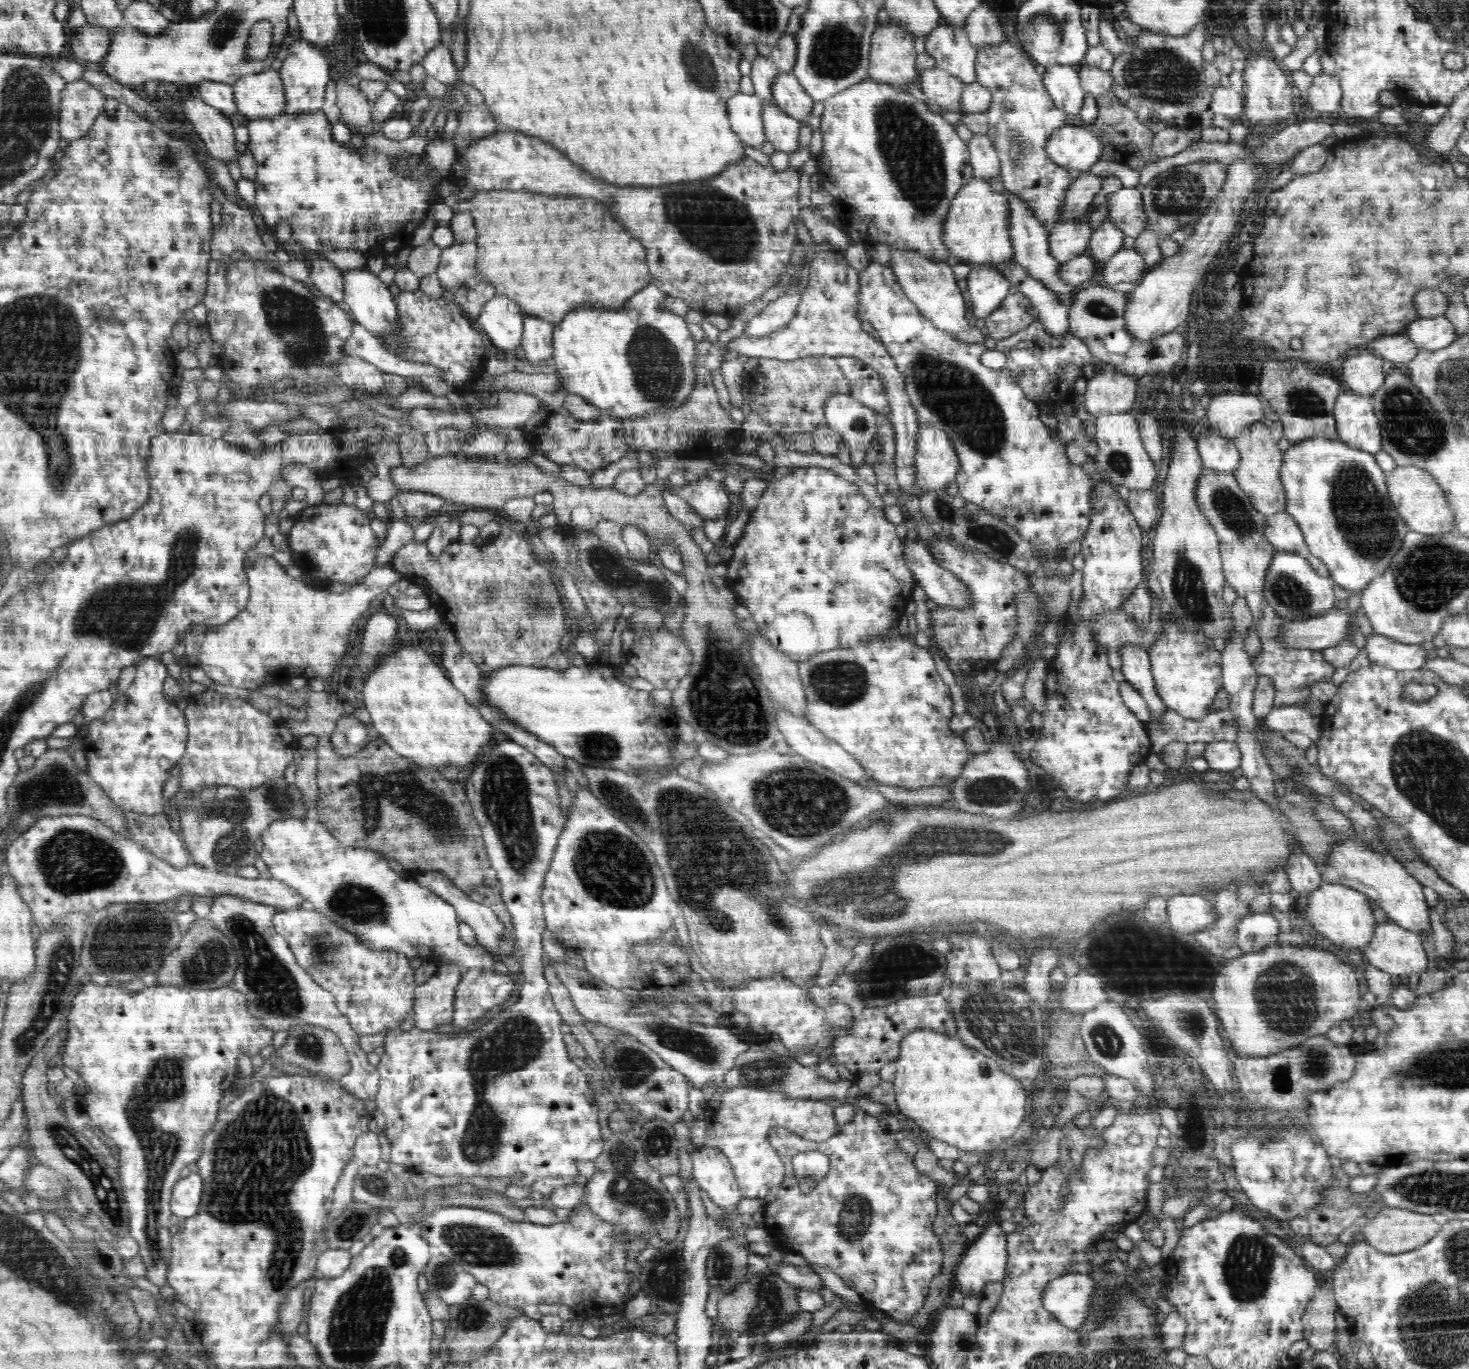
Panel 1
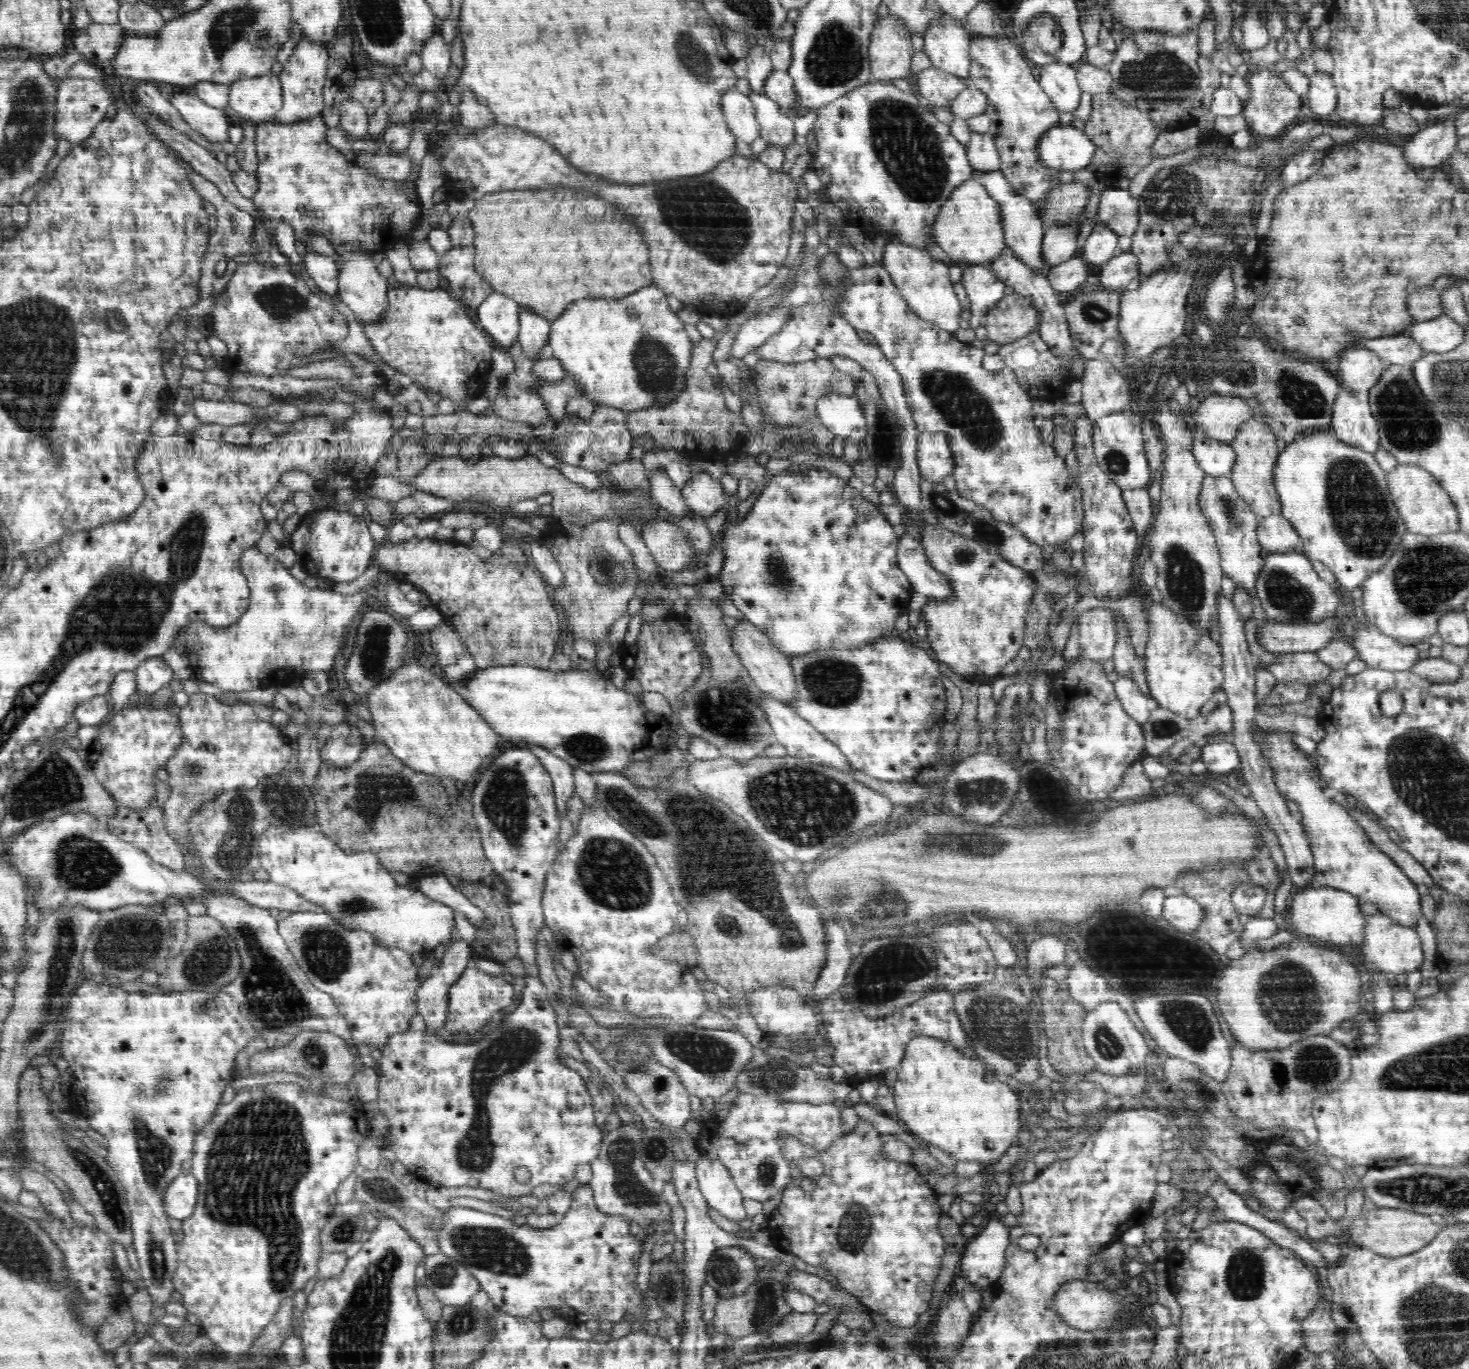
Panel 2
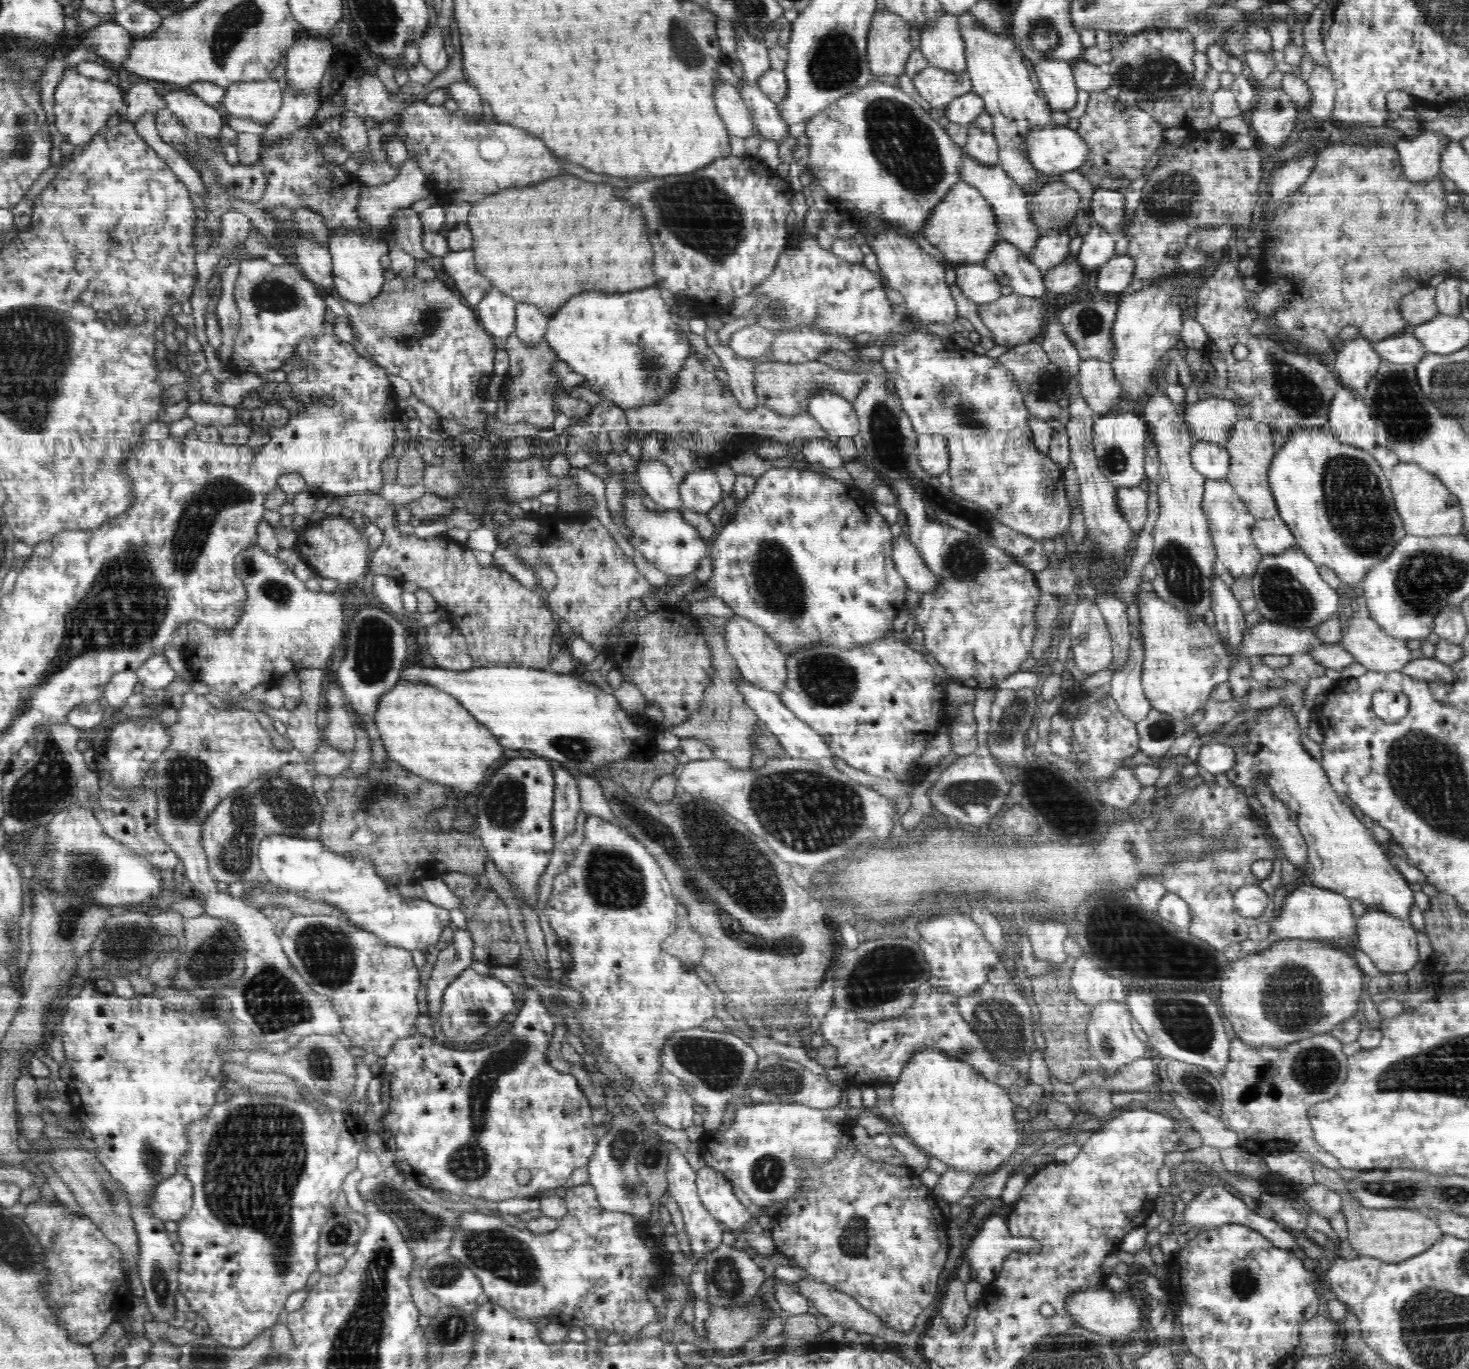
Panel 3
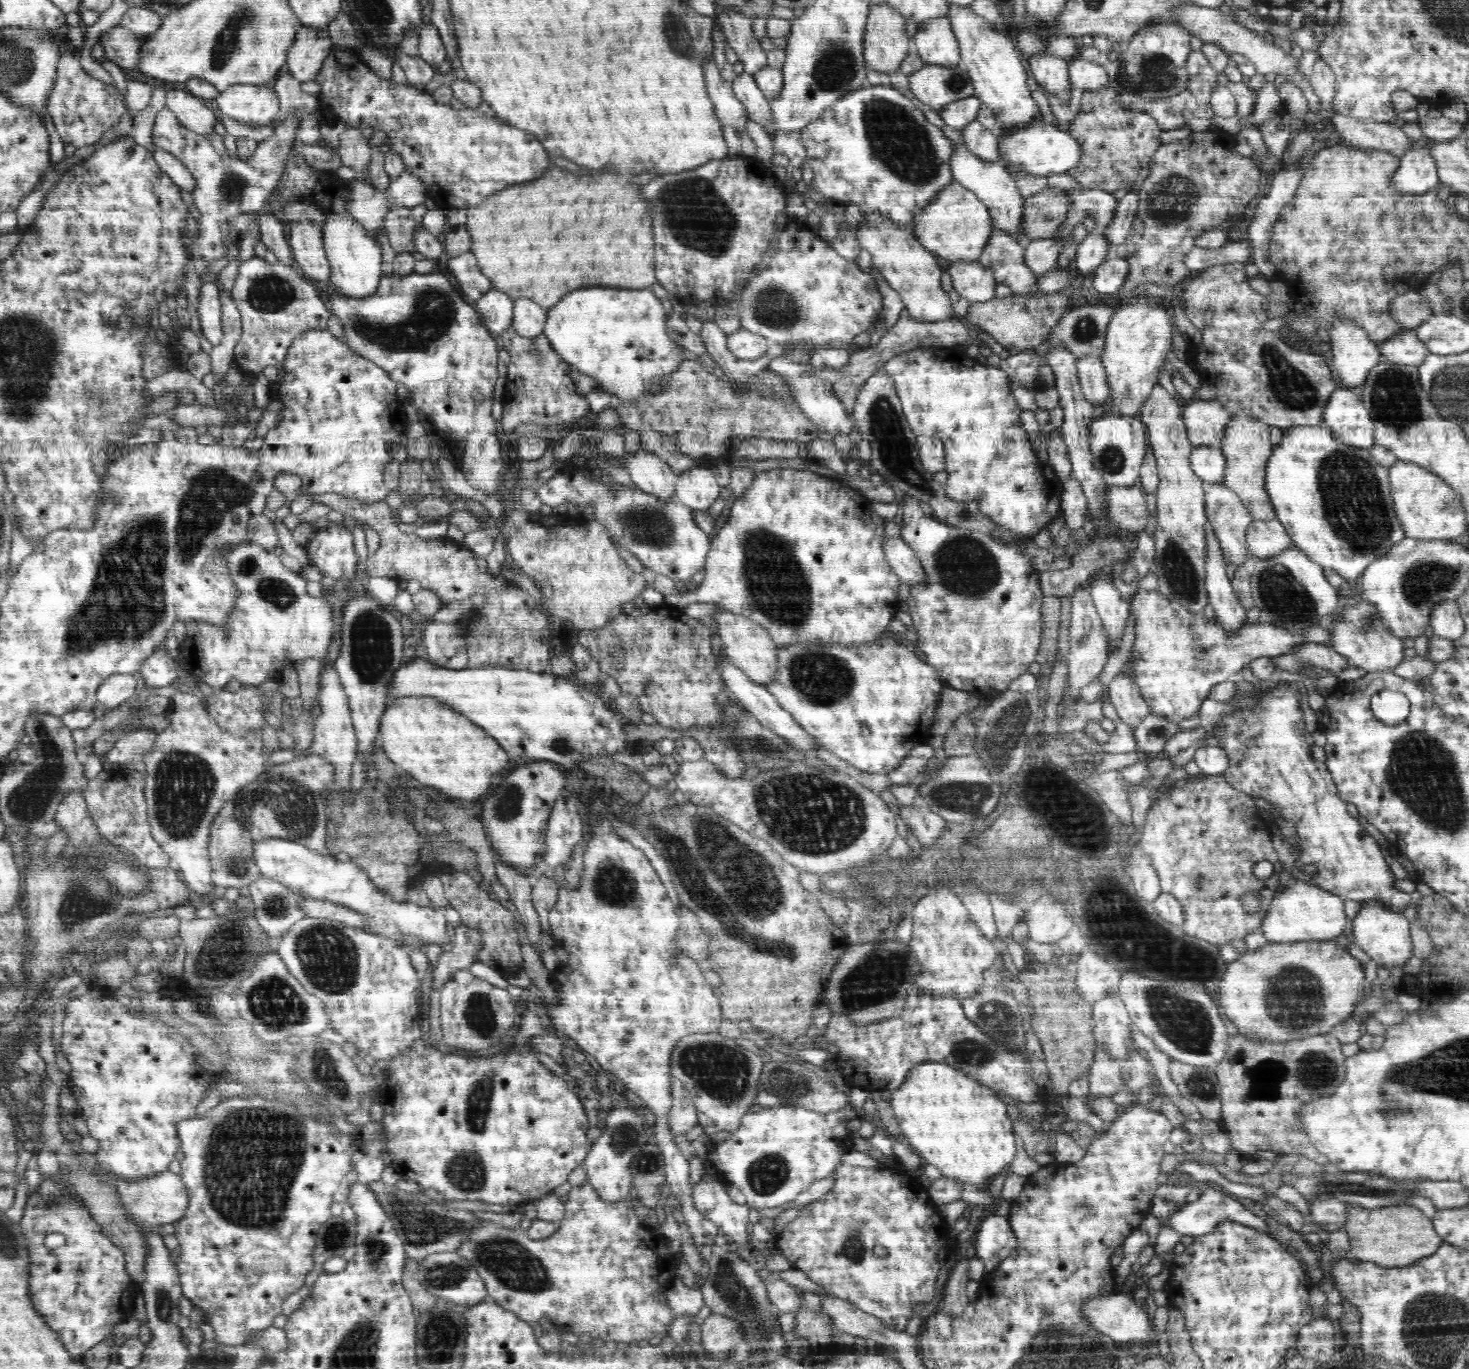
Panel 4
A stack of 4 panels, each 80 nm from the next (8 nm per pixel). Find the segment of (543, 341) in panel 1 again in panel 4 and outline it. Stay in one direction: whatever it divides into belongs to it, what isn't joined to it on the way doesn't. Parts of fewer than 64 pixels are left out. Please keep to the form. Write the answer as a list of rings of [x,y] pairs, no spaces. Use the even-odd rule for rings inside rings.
[[[529,298],[513,299],[513,323],[511,327],[526,338],[543,333],[547,310]]]

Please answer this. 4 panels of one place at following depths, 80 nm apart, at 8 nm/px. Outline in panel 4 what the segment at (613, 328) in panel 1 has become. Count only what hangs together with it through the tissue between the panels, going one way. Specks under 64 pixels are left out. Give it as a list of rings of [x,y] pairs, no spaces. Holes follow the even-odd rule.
[[[650,287],[638,290],[582,288],[566,294],[562,302],[547,310],[543,333],[562,360],[594,378],[596,390],[610,393],[616,400],[633,401],[647,394],[660,393],[665,376],[673,373],[683,361],[681,350],[684,348],[666,334],[666,319],[664,305]]]

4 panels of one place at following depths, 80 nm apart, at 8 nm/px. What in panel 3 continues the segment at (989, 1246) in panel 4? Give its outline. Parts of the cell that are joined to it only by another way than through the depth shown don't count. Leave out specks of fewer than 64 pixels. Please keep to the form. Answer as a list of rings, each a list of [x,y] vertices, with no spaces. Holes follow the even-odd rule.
[[[993,1215],[973,1236],[969,1248],[965,1250],[964,1259],[971,1264],[971,1280],[988,1285],[1001,1272],[1003,1262],[1012,1252],[1036,1252],[1038,1249],[1038,1241],[1013,1236],[1006,1218]]]

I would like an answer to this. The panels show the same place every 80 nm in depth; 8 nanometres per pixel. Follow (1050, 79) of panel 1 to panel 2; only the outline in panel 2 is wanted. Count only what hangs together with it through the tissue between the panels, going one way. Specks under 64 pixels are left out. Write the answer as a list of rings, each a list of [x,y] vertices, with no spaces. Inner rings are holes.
[[[1053,62],[1040,66],[1039,85],[1050,97],[1056,110],[1059,110],[1060,113],[1072,112],[1073,110],[1076,110],[1080,104],[1083,90],[1079,87],[1076,71],[1076,66],[1062,64],[1061,62]]]

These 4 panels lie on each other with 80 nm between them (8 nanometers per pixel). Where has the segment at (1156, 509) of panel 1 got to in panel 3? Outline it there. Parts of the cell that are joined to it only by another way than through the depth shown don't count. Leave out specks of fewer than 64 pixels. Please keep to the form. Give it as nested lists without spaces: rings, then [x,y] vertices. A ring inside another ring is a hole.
[[[1145,486],[1132,488],[1119,487],[1116,493],[1117,505],[1120,514],[1128,523],[1135,536],[1147,522],[1148,516],[1148,490]]]

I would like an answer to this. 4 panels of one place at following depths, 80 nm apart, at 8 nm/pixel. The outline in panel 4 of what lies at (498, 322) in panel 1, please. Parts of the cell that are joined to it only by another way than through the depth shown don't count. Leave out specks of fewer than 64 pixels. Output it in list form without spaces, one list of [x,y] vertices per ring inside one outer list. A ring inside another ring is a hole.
[[[494,287],[476,301],[476,308],[483,325],[495,337],[513,323],[513,298]]]

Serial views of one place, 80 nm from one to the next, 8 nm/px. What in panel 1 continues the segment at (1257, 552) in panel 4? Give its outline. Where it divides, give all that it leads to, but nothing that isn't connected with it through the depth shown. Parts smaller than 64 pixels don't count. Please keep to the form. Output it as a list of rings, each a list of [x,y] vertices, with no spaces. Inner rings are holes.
[[[1284,510],[1265,518],[1264,536],[1276,551],[1296,551],[1305,544],[1297,522]]]

